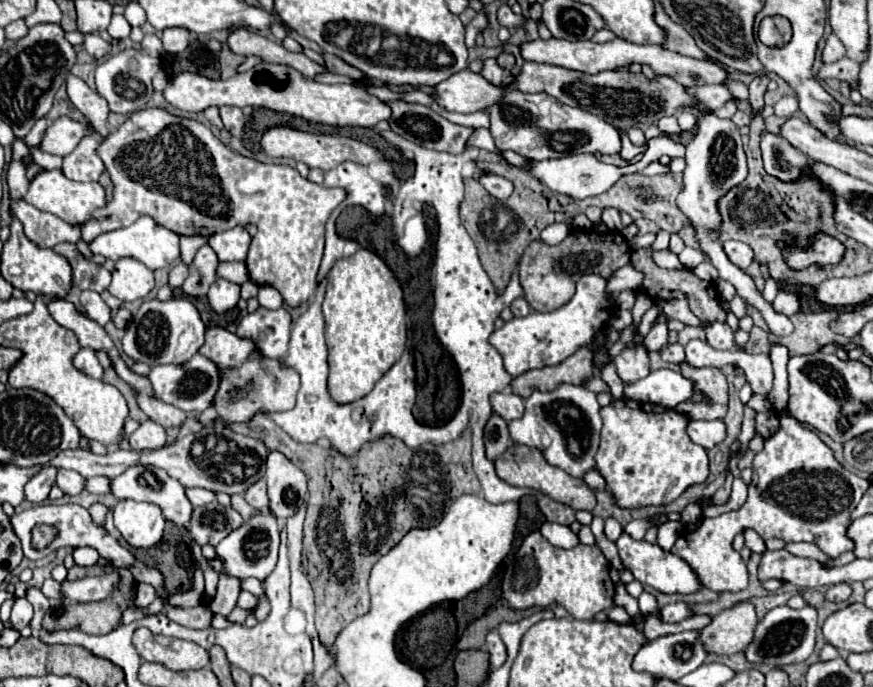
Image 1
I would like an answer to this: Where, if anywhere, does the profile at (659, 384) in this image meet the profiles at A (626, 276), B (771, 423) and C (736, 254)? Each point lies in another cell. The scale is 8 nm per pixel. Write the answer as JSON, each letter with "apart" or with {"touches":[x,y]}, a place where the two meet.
{"A":"apart","B":"apart","C":"apart"}

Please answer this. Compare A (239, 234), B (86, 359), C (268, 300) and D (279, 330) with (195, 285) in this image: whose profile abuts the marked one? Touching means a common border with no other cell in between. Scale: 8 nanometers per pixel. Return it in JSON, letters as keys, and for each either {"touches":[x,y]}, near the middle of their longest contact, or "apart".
{"A":{"touches":[214,251]},"B":"apart","C":"apart","D":"apart"}

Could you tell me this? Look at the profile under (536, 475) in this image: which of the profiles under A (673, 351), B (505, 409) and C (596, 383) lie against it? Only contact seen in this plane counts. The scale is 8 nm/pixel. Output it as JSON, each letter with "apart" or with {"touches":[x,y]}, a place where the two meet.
{"A":"apart","B":"apart","C":"apart"}

